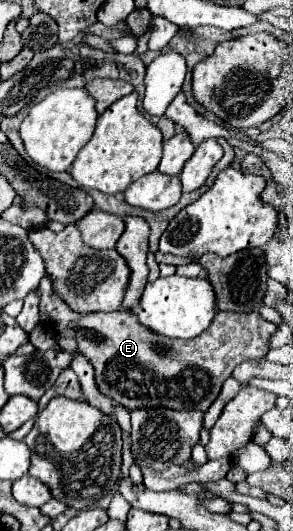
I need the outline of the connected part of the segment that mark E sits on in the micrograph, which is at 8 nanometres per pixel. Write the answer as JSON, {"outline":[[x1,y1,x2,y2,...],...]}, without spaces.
{"outline":[[44,278,38,286,40,292,40,318,50,322,56,332,64,336,72,336,78,342,78,350,88,356,90,364,96,372,96,386,104,396,108,396,118,406,128,408,130,412,136,408,172,408,172,410,200,410,206,412,216,396,224,380,232,374,232,370,244,360,264,358,268,352,268,340,276,332,276,324,264,320,256,310,250,314,236,312,218,312,208,326,208,332,196,336,196,340,168,340,166,336,154,334,144,328,134,312,116,310,112,314,76,314,72,312,52,290,50,278]]}

